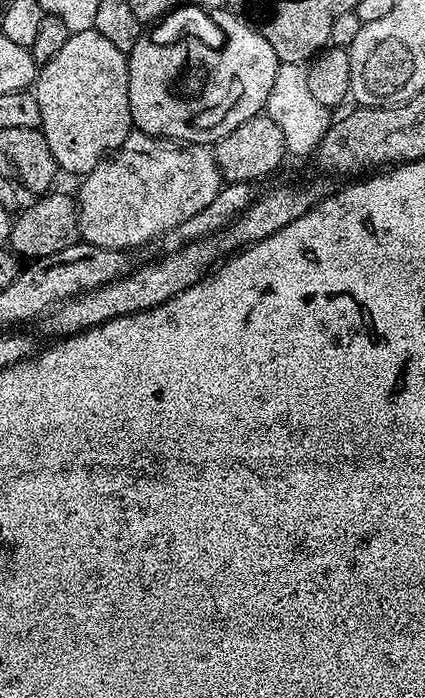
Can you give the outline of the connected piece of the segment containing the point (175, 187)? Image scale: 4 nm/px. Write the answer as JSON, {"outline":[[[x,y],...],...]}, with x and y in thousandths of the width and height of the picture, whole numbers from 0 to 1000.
{"outline":[[[318,186],[304,189],[296,203],[271,218],[238,229],[221,244],[186,259],[188,281],[179,287],[179,305],[188,325],[188,344],[202,350],[304,358],[327,350],[348,350],[400,331],[409,324],[456,312],[466,301],[485,301],[518,277],[522,254],[508,236],[508,219],[475,206],[438,206],[421,201],[386,201]]]}

